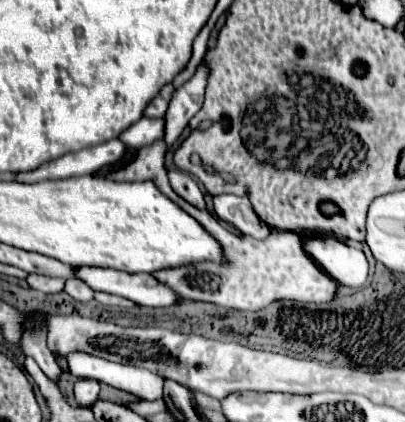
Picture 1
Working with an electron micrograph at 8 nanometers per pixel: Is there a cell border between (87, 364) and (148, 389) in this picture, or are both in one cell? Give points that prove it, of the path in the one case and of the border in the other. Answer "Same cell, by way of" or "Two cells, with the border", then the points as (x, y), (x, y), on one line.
Same cell, by way of (95, 373)

